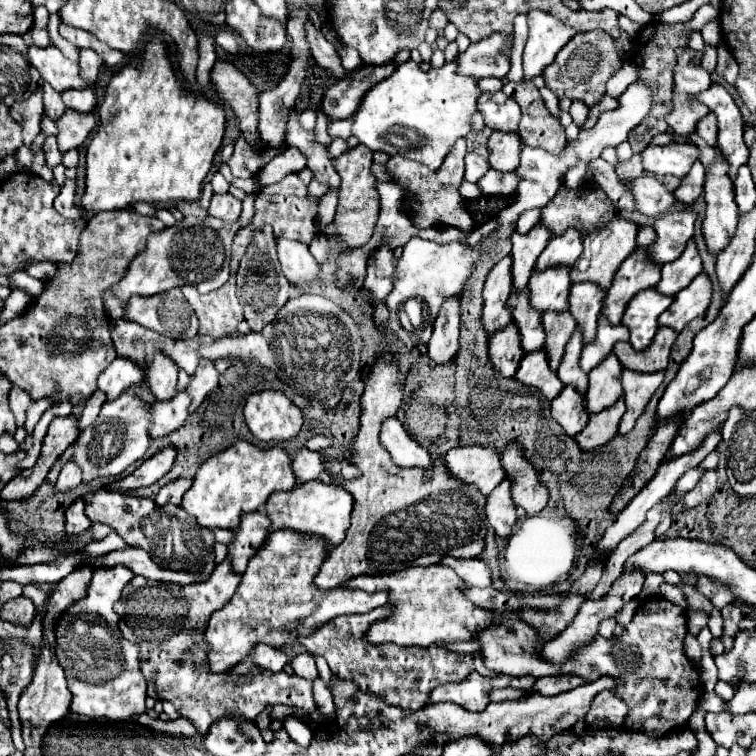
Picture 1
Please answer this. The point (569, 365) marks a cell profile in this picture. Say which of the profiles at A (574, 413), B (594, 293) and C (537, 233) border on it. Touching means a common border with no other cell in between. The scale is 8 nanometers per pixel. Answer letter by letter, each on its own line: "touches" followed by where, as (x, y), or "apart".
A: touches (575, 388)
B: touches (582, 334)
C: apart

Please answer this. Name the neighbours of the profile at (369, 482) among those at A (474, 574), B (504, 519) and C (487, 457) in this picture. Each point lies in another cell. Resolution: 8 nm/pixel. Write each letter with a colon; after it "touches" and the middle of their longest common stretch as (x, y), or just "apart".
A: touches (459, 558)
B: touches (484, 509)
C: touches (461, 480)

